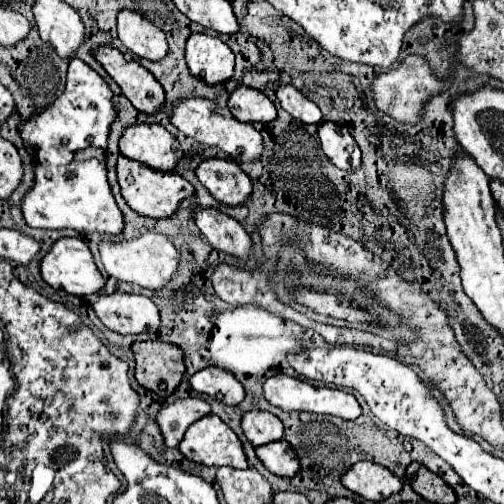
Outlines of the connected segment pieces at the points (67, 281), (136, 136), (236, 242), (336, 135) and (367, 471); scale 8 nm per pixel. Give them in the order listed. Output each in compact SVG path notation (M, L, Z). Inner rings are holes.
M63 237L53 243L53 247L41 259L41 277L53 289L63 289L73 295L91 295L103 289L105 285L105 279L101 277L89 247L81 239L75 239L75 237Z
M159 123L129 125L121 131L119 151L135 161L145 161L153 169L173 171L183 151L177 139Z
M197 207L193 213L195 225L199 227L201 235L213 245L213 249L229 253L239 259L247 259L251 251L251 239L245 229L231 219L229 215L221 213L219 209L203 209Z
M323 121L319 125L317 133L319 133L321 149L331 159L333 165L337 165L339 169L345 169L345 171L359 169L361 151L359 151L359 145L355 143L355 139L351 137L349 129L345 129L343 125L331 123L331 121Z
M359 461L353 467L349 467L341 475L341 483L349 491L369 501L383 501L393 493L399 493L403 487L401 481L389 469L371 461Z

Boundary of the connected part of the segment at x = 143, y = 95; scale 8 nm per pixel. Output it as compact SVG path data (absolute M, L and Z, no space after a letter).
M101 45L95 49L93 57L103 65L109 77L121 87L123 95L143 113L155 113L163 105L165 93L157 79L141 67L137 61L127 61L123 53L111 45Z

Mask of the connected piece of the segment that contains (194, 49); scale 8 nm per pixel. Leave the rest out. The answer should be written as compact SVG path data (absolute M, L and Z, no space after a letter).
M193 33L187 39L185 59L191 73L209 85L231 79L235 67L233 51L219 37L203 33Z

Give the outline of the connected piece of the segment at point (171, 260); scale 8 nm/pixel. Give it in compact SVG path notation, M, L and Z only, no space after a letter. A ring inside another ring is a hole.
M147 231L145 235L133 237L133 239L101 241L99 243L99 253L101 253L103 267L111 277L115 277L117 281L141 285L141 287L151 289L151 291L157 291L165 283L169 283L169 279L175 273L177 263L179 263L179 253L173 247L173 243L165 235L151 233L151 231Z

